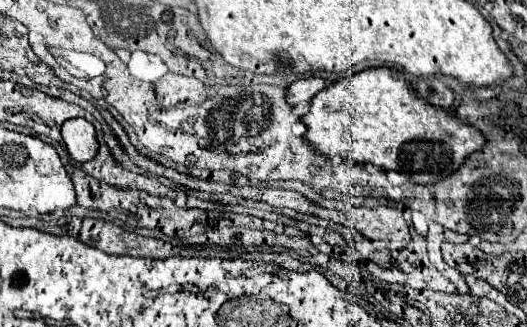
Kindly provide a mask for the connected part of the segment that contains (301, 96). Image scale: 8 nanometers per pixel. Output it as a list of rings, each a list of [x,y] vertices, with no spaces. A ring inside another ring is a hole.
[[[305,78],[305,80],[297,80],[287,88],[287,104],[295,106],[301,102],[309,102],[319,90],[323,90],[325,82],[323,78]]]

